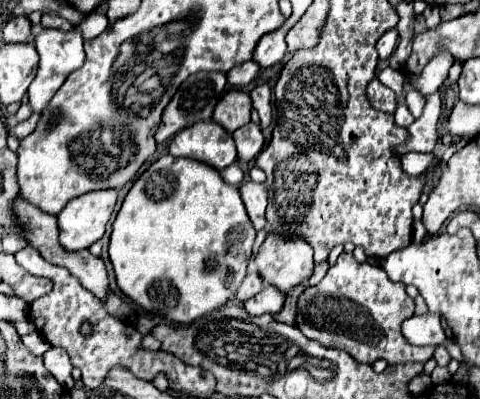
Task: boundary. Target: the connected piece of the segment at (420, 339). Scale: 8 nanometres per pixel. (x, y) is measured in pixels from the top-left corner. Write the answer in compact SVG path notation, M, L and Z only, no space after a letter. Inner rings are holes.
M439 313L413 315L403 321L401 329L403 329L403 337L411 345L442 345L453 359L457 359L460 363L464 361L460 347L443 333Z

